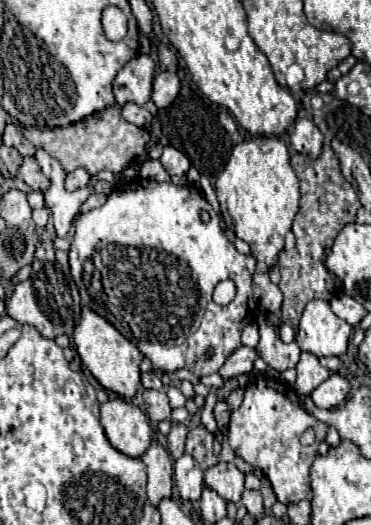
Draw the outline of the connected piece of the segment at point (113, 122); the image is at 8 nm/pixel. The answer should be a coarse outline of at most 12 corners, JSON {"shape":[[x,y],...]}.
{"shape":[[118,106],[68,128],[22,132],[66,172],[120,174],[148,131]]}

